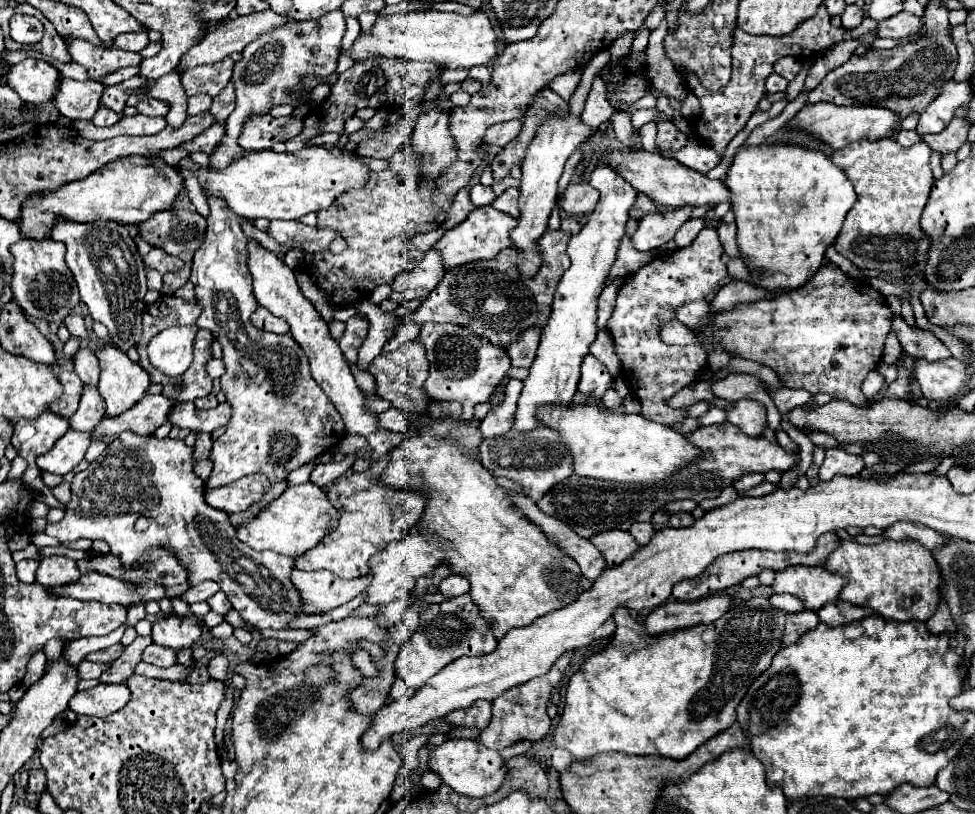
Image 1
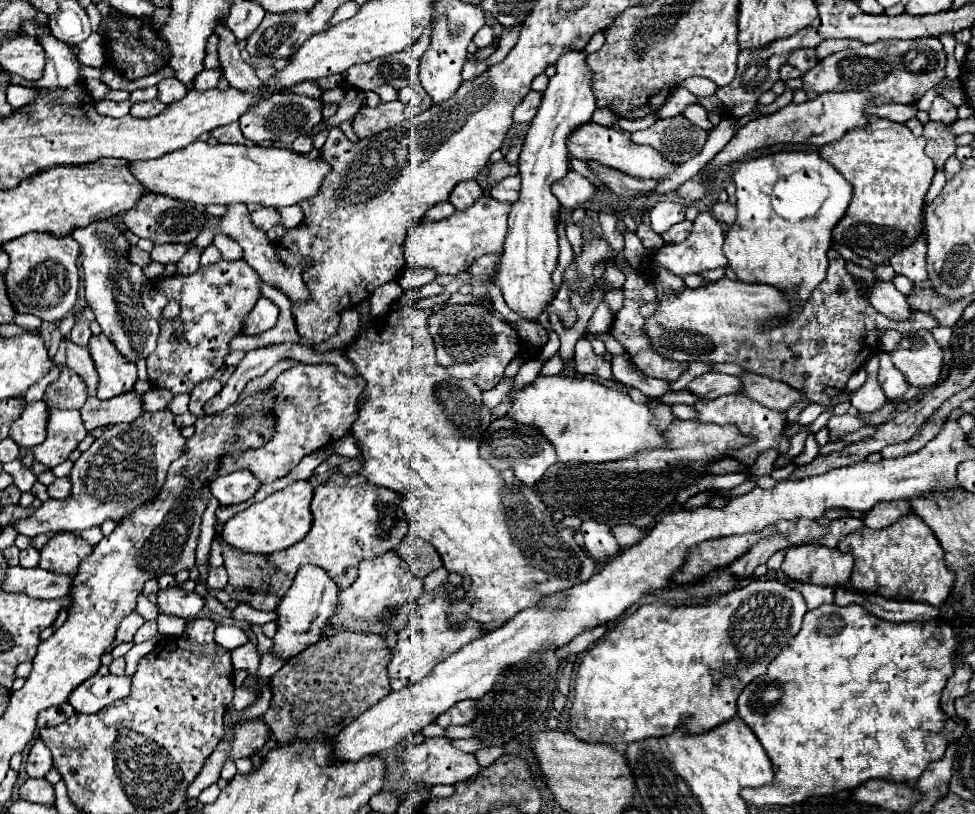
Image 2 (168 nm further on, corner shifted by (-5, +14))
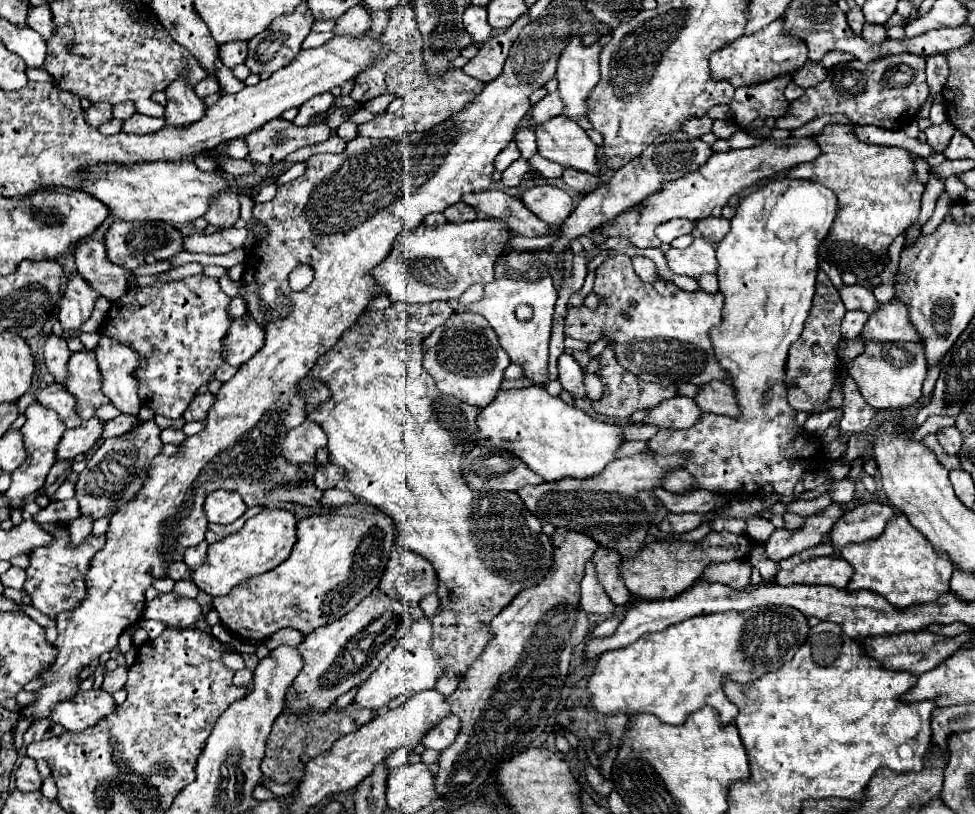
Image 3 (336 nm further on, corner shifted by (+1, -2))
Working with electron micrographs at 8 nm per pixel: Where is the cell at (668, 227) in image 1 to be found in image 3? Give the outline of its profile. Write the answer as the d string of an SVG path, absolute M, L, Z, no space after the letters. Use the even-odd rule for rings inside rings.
M669 220L665 224L661 224L655 232L657 232L657 238L661 242L667 242L671 244L675 238L683 236L683 234L691 234L693 232L693 222L691 220Z

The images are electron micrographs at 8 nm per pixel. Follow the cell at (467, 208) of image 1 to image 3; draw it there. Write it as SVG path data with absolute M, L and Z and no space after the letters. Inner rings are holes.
M457 202L451 208L445 210L445 216L449 222L467 222L467 220L475 220L477 214L471 206L467 206L465 202Z

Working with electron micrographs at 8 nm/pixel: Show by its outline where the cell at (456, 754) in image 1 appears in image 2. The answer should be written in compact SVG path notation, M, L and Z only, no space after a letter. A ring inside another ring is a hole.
M439 736L439 738L425 738L421 744L411 746L405 754L405 776L411 778L415 784L457 784L465 782L481 772L475 754L463 752L453 746L453 740Z

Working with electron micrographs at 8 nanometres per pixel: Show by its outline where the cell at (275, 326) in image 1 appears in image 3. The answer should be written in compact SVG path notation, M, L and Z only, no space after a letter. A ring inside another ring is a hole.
M243 316L231 322L231 328L227 332L227 352L223 352L223 358L231 366L241 366L261 346L263 346L263 328L249 316Z

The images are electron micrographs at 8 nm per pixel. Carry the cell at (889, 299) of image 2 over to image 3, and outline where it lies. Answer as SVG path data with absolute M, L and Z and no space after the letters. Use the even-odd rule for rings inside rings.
M861 284L843 286L843 288L839 288L839 294L841 294L841 300L847 310L861 310L861 312L871 314L879 308L879 302L873 296L873 292Z

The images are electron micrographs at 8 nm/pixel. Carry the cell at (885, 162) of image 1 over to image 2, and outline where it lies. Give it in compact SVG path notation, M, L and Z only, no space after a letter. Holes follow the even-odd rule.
M869 116L867 126L853 128L841 140L819 148L821 156L841 168L841 174L853 184L853 200L833 230L833 242L851 248L873 264L883 264L923 234L925 194L935 174L935 164L925 154L925 142L923 136L913 136L905 124ZM869 226L895 228L903 234L865 234Z

